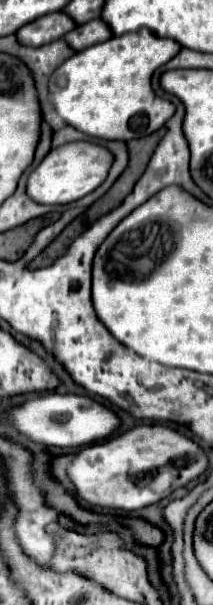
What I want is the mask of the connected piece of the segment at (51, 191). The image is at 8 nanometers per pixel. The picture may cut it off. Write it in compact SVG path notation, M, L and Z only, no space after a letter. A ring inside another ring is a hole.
M88 141L66 143L52 149L42 159L42 163L28 175L26 193L34 203L40 205L66 205L92 193L106 179L110 165L112 165L112 155L108 149Z

